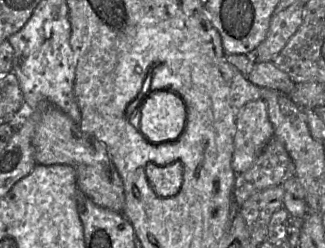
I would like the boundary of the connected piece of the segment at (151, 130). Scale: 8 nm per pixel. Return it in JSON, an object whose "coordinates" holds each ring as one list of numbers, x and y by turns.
{"coordinates":[[154,91,139,108,139,130,154,141,172,139,181,132,185,118,185,104,177,93]]}

